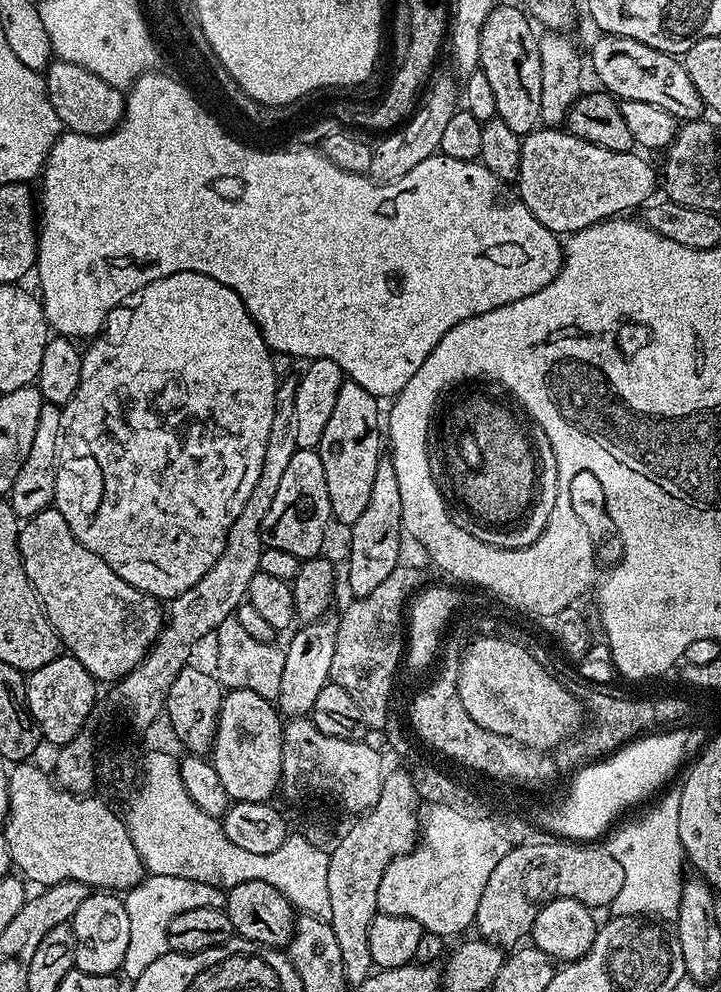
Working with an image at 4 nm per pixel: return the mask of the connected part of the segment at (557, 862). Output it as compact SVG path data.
M540 838L536 844L520 844L516 849L510 849L509 853L502 858L502 862L498 862L498 866L494 866L494 874L490 874L490 878L486 881L486 890L482 890L482 902L478 902L478 910L476 911L476 922L474 925L475 931L483 939L488 940L492 944L499 944L505 950L512 950L521 943L523 938L531 937L532 927L534 926L534 918L538 918L538 910L546 902L557 900L559 896L576 896L577 894L584 894L580 892L592 891L593 905L604 904L610 906L614 902L614 898L618 898L618 890L622 890L622 866L615 860L614 854L608 852L607 847L589 846L587 843L575 843L570 840L563 840L557 838Z

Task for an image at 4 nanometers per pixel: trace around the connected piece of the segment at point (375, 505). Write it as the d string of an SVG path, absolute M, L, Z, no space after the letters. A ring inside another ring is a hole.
M381 455L378 469L374 472L366 509L359 515L358 522L351 525L349 532L348 586L351 595L360 598L370 594L400 563L400 536L404 532L401 522L401 494L393 460L389 455Z

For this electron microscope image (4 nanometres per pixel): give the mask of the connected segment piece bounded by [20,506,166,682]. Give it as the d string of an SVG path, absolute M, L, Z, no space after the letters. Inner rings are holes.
M55 506L43 508L38 514L27 517L20 526L20 557L26 570L26 578L32 583L32 589L44 607L52 629L60 636L60 643L67 655L78 658L82 666L98 682L115 682L121 680L138 662L144 660L149 646L156 641L156 635L164 626L166 619L162 604L157 597L148 596L142 590L130 586L94 550L86 550L78 538L66 526L66 518Z

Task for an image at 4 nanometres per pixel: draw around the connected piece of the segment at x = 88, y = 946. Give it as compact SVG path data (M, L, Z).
M96 890L88 895L86 902L70 921L74 934L74 968L77 972L110 976L119 973L124 966L126 946L132 937L132 923L126 914L126 906L119 895L108 890Z

